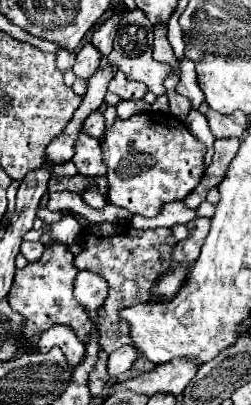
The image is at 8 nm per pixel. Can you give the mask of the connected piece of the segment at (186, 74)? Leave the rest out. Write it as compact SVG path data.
M181 60L179 62L179 84L177 84L177 94L183 94L185 98L191 100L191 108L197 110L205 98L203 98L203 92L197 84L197 74L195 74L195 64L191 60Z

